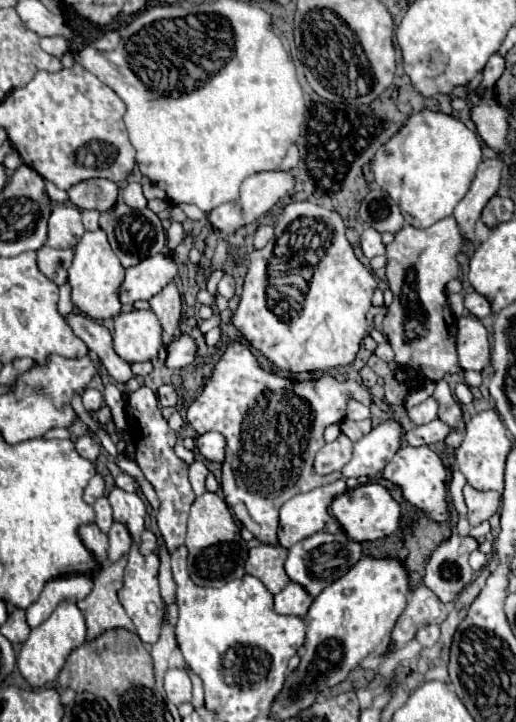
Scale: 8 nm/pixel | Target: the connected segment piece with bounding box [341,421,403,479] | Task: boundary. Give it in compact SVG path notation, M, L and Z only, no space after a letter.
M385 421L383 425L375 427L369 435L355 443L353 459L341 471L343 477L377 477L385 463L389 463L401 447L401 435L403 429L397 421Z

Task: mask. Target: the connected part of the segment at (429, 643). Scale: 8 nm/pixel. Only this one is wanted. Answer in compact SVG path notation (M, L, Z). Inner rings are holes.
M427 625L427 627L421 627L417 633L415 633L415 639L423 645L423 647L433 647L439 639L439 627L437 625Z

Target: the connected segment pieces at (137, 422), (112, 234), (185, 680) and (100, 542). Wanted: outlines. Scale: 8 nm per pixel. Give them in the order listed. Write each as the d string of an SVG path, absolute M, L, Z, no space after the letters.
M139 387L135 393L129 395L125 409L127 409L127 421L129 421L129 435L135 445L135 461L159 497L157 525L163 535L167 551L173 553L177 547L181 547L185 543L187 517L189 517L189 509L195 501L195 493L187 479L189 467L173 451L173 447L177 443L177 433L171 431L167 421L163 419L155 391L151 391L149 387Z
M119 201L115 205L115 209L107 211L107 213L101 213L101 219L99 219L99 227L107 233L107 239L109 239L109 245L113 249L113 253L117 255L117 259L121 261L121 265L127 269L127 267L133 267L137 265L139 261L147 259L147 257L153 257L157 253L163 253L165 251L165 243L167 243L167 237L165 237L165 231L161 227L161 221L159 217L151 211L151 209L129 209L127 205L123 205L123 201Z
M171 669L165 675L165 693L167 699L175 705L191 701L191 679L183 669Z
M95 523L83 525L79 529L79 533L81 533L81 539L87 545L87 549L95 555L95 559L99 563L105 563L107 561L107 535Z

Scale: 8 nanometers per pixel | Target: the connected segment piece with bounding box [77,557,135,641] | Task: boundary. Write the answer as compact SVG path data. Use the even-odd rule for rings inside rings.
M125 557L115 563L105 563L93 581L93 591L87 595L87 599L77 603L87 621L87 641L93 641L101 633L117 627L135 631L135 625L131 625L131 619L127 613L123 613L117 599L117 591L123 587L125 565Z

